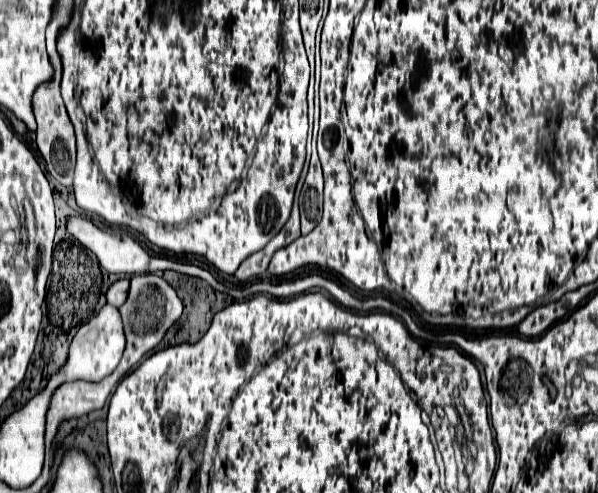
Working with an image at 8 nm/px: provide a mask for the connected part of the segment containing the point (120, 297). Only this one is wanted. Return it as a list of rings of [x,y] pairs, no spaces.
[[[127,278],[113,282],[109,286],[109,290],[107,290],[107,302],[111,306],[121,306],[125,302],[125,298],[127,298],[127,290],[129,290],[129,280]]]

